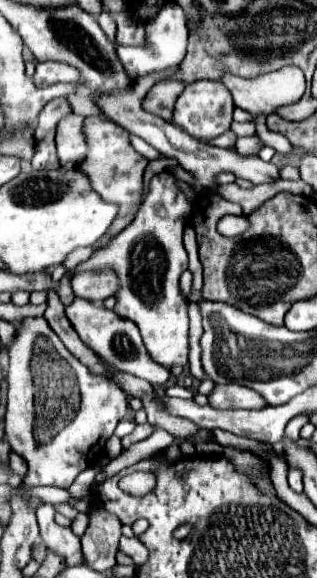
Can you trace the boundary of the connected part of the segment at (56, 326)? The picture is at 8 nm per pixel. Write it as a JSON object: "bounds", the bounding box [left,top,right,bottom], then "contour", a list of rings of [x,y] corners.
{"bounds":[43,287,107,375],"contour":[[[49,287],[49,289],[45,289],[45,293],[47,293],[47,309],[45,309],[45,315],[43,317],[47,319],[49,327],[59,335],[59,339],[65,343],[65,347],[81,363],[85,363],[87,367],[91,367],[91,371],[95,371],[99,375],[107,375],[105,367],[99,363],[99,357],[89,347],[85,347],[85,343],[79,339],[79,335],[71,327],[69,319],[65,317],[65,305],[61,303],[57,291],[53,287]]]}

